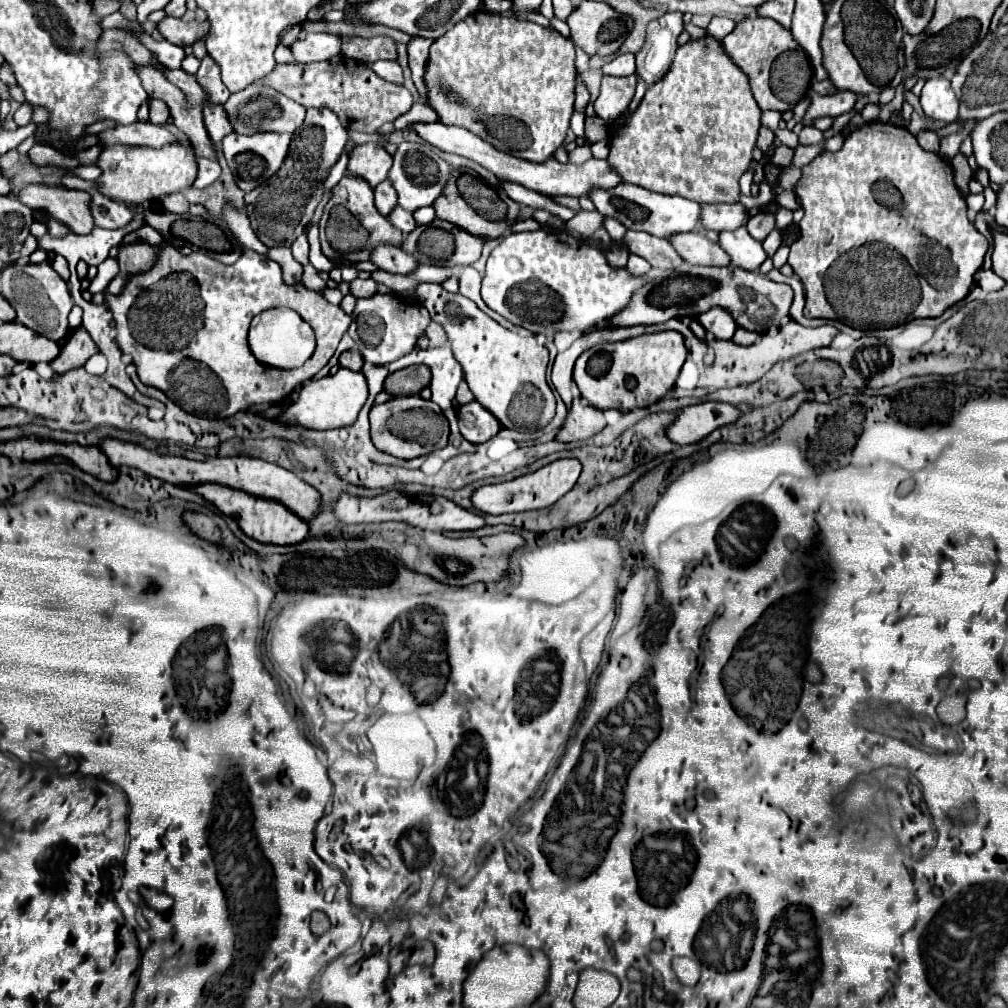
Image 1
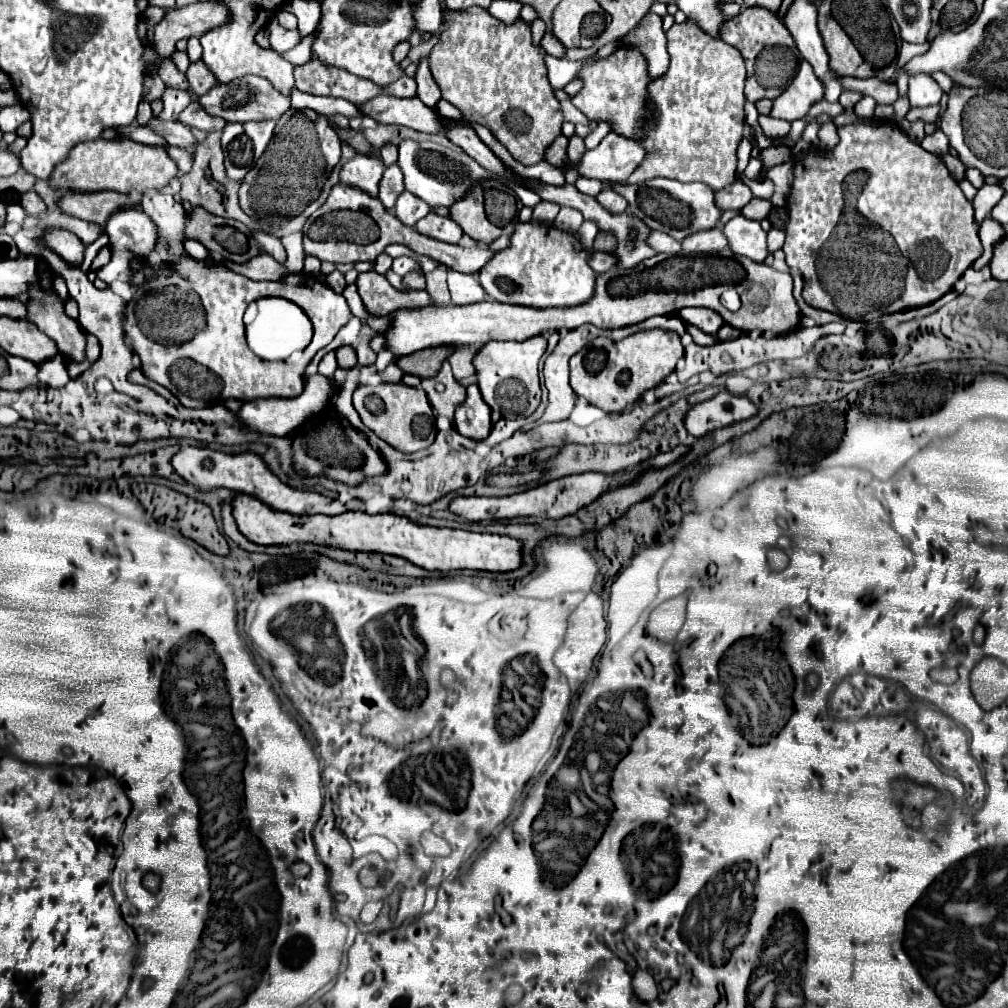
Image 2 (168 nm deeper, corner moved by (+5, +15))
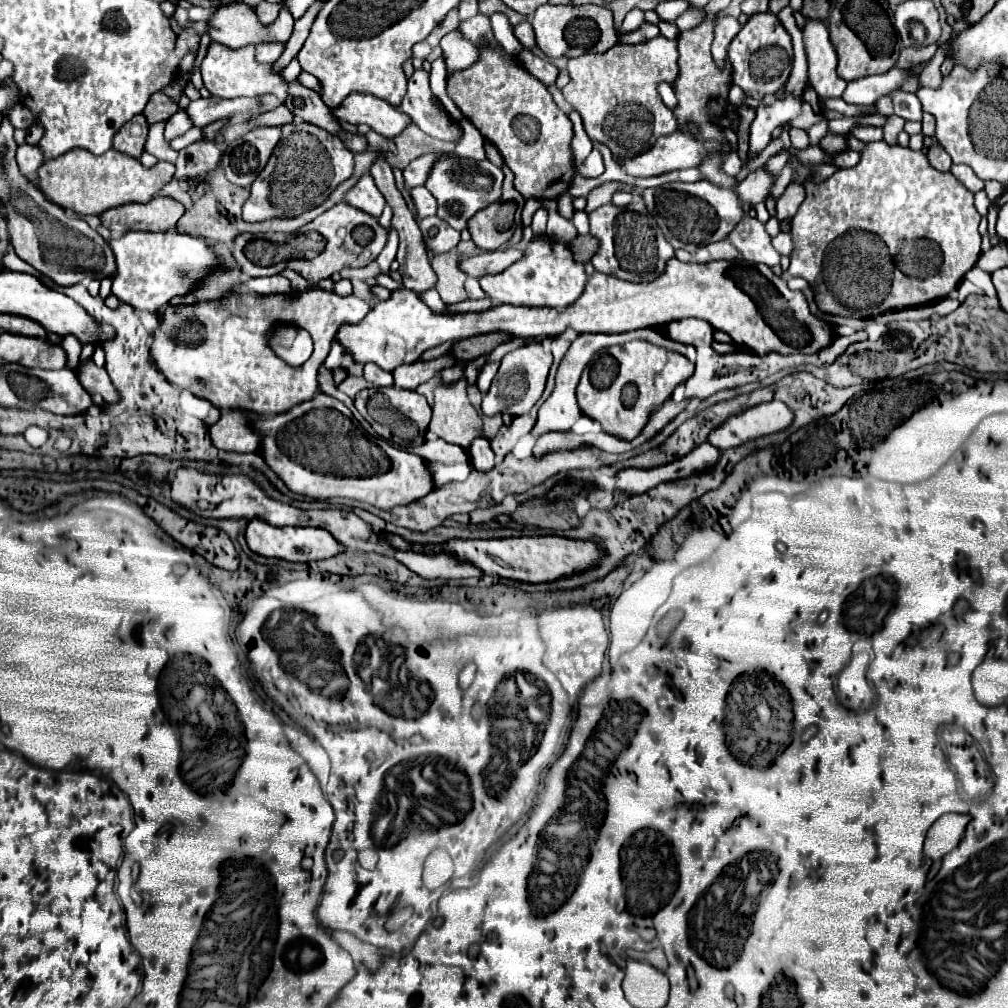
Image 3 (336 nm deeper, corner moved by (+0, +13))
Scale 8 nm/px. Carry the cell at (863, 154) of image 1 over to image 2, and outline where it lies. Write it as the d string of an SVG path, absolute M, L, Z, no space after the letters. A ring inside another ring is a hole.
M856 123L840 127L838 135L840 143L832 151L814 149L794 161L794 181L788 195L790 221L786 225L786 243L782 251L786 253L786 265L802 273L804 301L816 309L834 309L834 301L826 297L826 289L830 291L830 265L834 265L832 273L840 273L840 269L836 271L836 265L840 265L840 245L826 245L818 255L822 241L826 241L832 231L832 237L840 237L840 233L850 229L872 239L876 235L874 225L878 225L878 229L886 229L886 233L894 237L898 253L906 257L902 293L886 305L886 315L894 313L894 309L904 311L934 303L946 295L962 273L982 255L972 203L952 179L942 157L912 143L900 127L890 123L880 123L878 127ZM854 171L868 173L868 181L858 197L858 213L866 217L866 221L860 223L854 223L854 219L846 221L846 209L842 213L842 181ZM868 221L874 221L874 225ZM814 257L818 257L818 269L814 269ZM818 273L824 289L818 285Z

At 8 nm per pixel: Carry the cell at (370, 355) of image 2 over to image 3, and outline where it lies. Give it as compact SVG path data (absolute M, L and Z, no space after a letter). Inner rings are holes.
M367 363L367 365L365 365L363 377L365 377L367 381L371 381L375 387L393 385L393 375L391 375L389 371L383 371L381 367L375 367L375 363Z

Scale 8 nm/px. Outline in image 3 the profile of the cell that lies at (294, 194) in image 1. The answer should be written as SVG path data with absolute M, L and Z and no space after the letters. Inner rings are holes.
M287 123L283 135L271 153L265 169L251 185L251 195L243 205L243 219L267 221L277 217L295 217L321 205L331 191L353 173L353 153L345 149L337 135L323 131L313 123Z

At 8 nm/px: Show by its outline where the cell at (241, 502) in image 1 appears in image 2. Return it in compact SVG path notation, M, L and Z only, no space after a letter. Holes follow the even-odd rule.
M238 493L234 499L234 519L240 533L258 545L292 545L292 543L314 543L344 551L366 551L366 553L388 553L402 557L428 571L454 571L454 569L476 569L476 571L516 571L522 565L522 541L508 535L472 533L462 529L436 529L416 525L406 517L398 515L368 515L360 511L346 511L338 517L298 517L282 511L274 511L256 497Z

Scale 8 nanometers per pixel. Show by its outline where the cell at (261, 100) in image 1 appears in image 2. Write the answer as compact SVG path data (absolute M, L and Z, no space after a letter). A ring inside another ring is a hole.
M242 77L238 81L230 81L228 85L216 85L202 97L198 97L202 109L212 117L222 117L224 121L262 121L262 119L280 119L282 113L290 109L290 99L282 97L272 89L270 81L262 81L260 77Z

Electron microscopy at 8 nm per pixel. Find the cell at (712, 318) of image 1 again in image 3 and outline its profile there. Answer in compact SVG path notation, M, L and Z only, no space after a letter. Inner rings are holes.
M679 319L667 325L667 335L675 341L699 347L713 343L713 327L701 319Z

